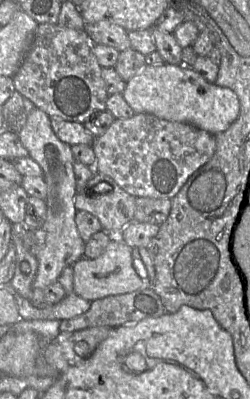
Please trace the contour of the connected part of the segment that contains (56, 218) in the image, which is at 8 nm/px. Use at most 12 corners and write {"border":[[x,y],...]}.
{"border":[[35,107],[17,134],[41,167],[46,218],[24,234],[33,288],[85,257],[71,146]]}

